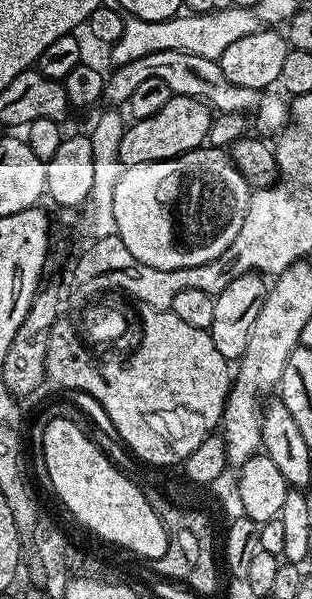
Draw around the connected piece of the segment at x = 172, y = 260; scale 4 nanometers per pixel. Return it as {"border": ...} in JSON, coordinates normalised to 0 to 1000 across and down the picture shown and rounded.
{"border":[[[647,240],[625,250],[484,274],[433,274],[391,282],[365,317],[365,351],[375,396],[407,407],[407,421],[458,441],[500,451],[571,451],[663,441],[715,421],[766,394],[792,361],[804,314],[747,274],[718,249]]]}

